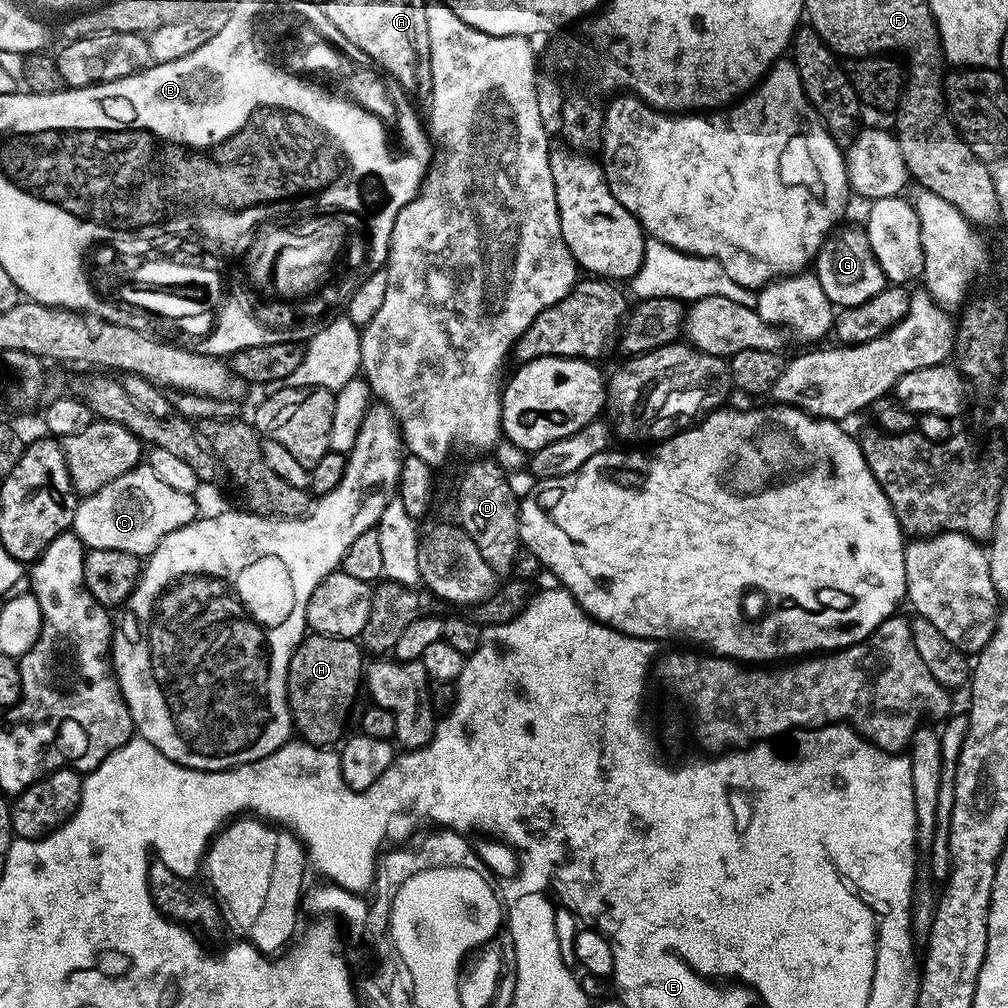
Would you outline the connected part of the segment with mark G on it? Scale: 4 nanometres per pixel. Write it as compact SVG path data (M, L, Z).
M837 227L828 233L827 240L820 248L814 261L814 275L826 290L826 298L833 306L849 308L866 302L866 298L874 298L886 286L882 266L878 264L874 250L871 249L865 229Z

